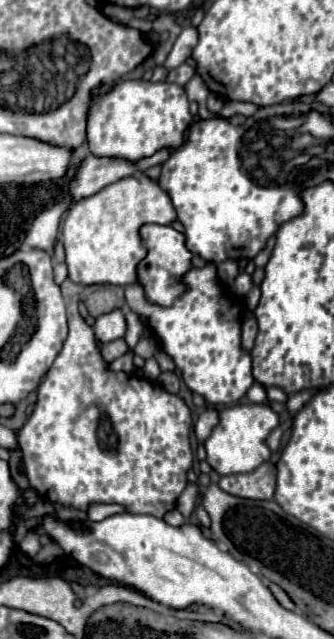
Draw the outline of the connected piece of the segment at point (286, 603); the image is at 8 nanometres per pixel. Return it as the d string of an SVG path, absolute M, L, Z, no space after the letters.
M269 584L269 590L271 590L271 594L277 598L277 602L283 606L283 608L287 608L287 610L295 610L297 606L293 604L293 600L287 596L287 592L283 590L283 588L279 588L277 584Z

